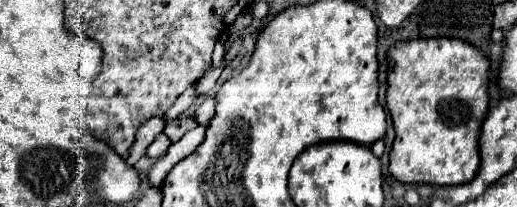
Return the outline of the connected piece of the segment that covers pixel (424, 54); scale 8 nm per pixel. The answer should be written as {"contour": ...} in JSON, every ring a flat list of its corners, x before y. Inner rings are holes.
{"contour":[[417,38,397,42,389,52,387,108,395,126,389,172,399,182,425,182,435,186,459,186,471,182,481,166,479,136,489,112,489,58,473,44,455,38]]}

